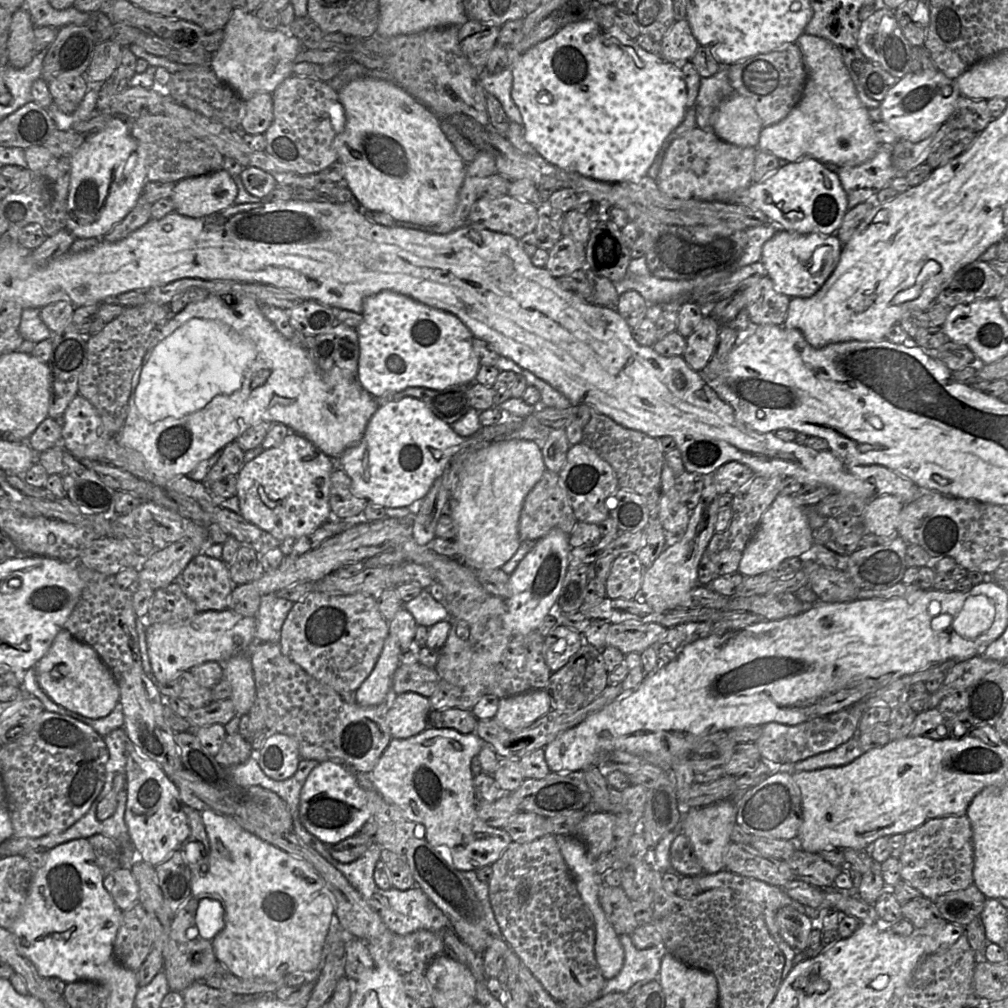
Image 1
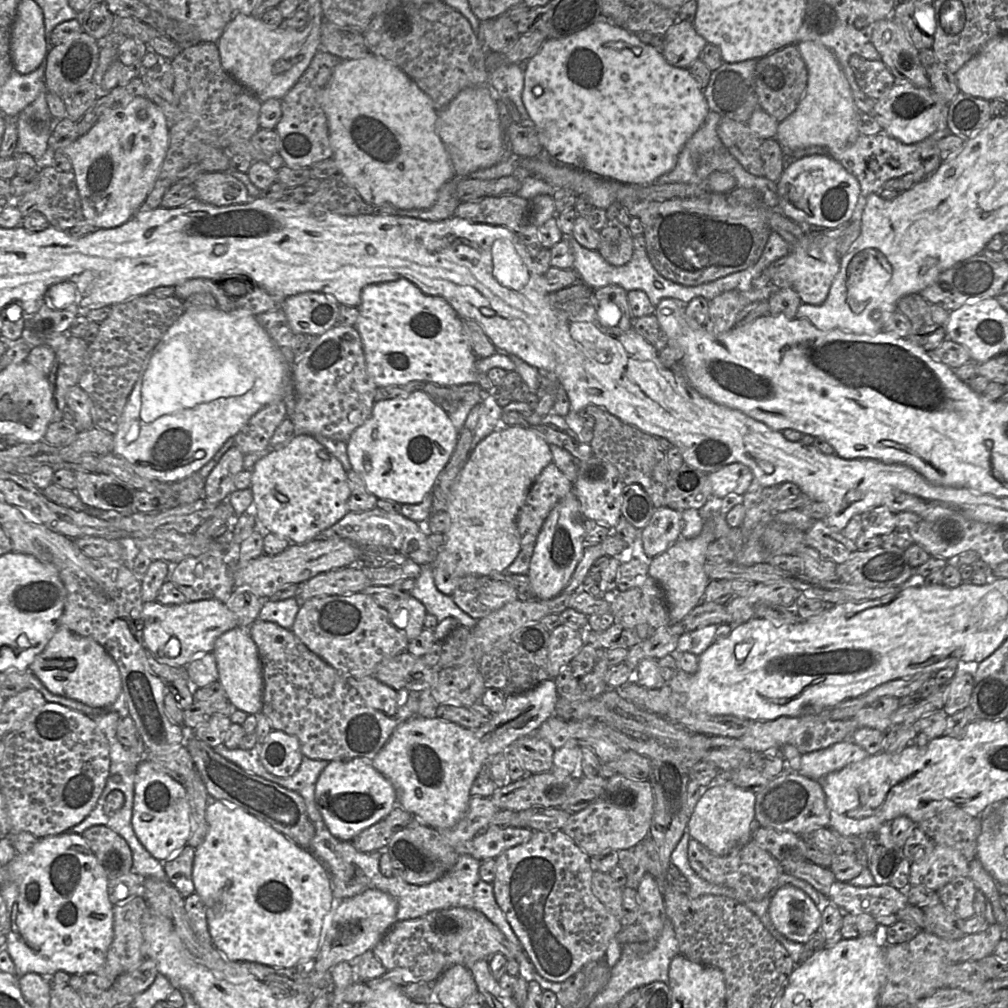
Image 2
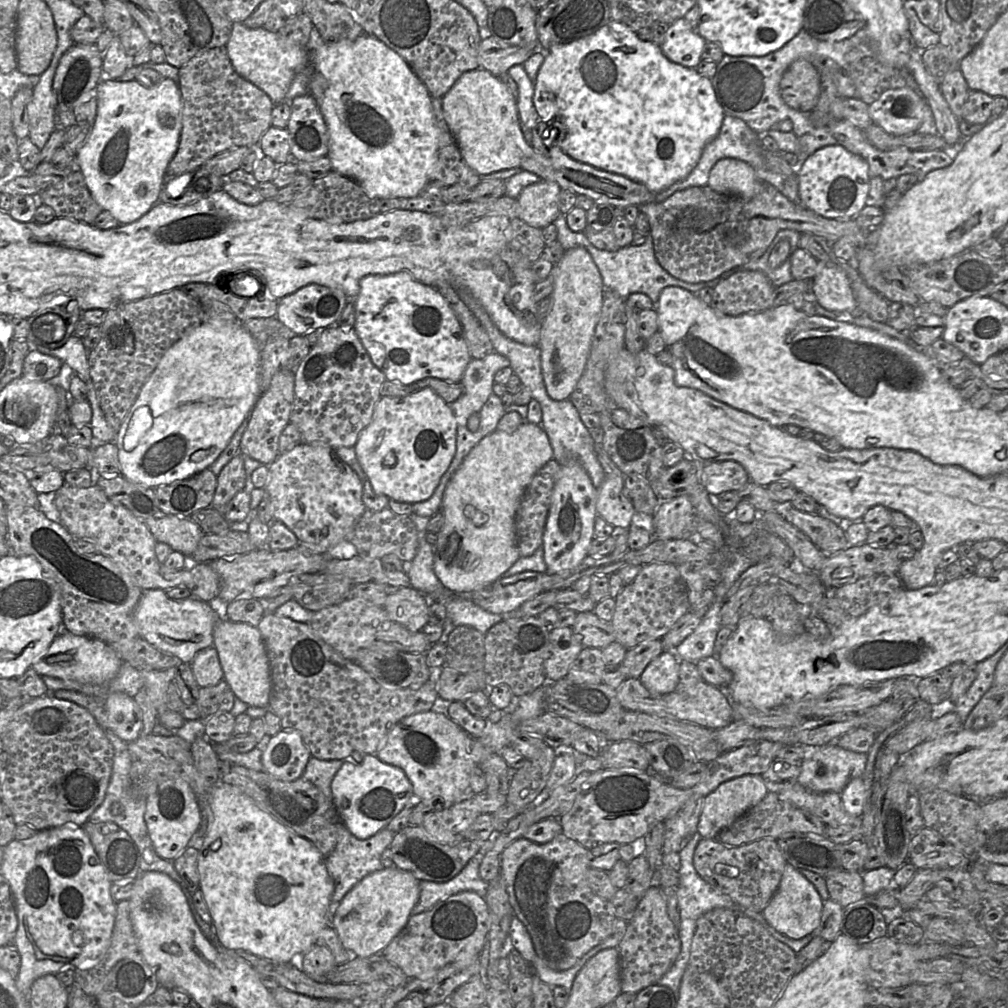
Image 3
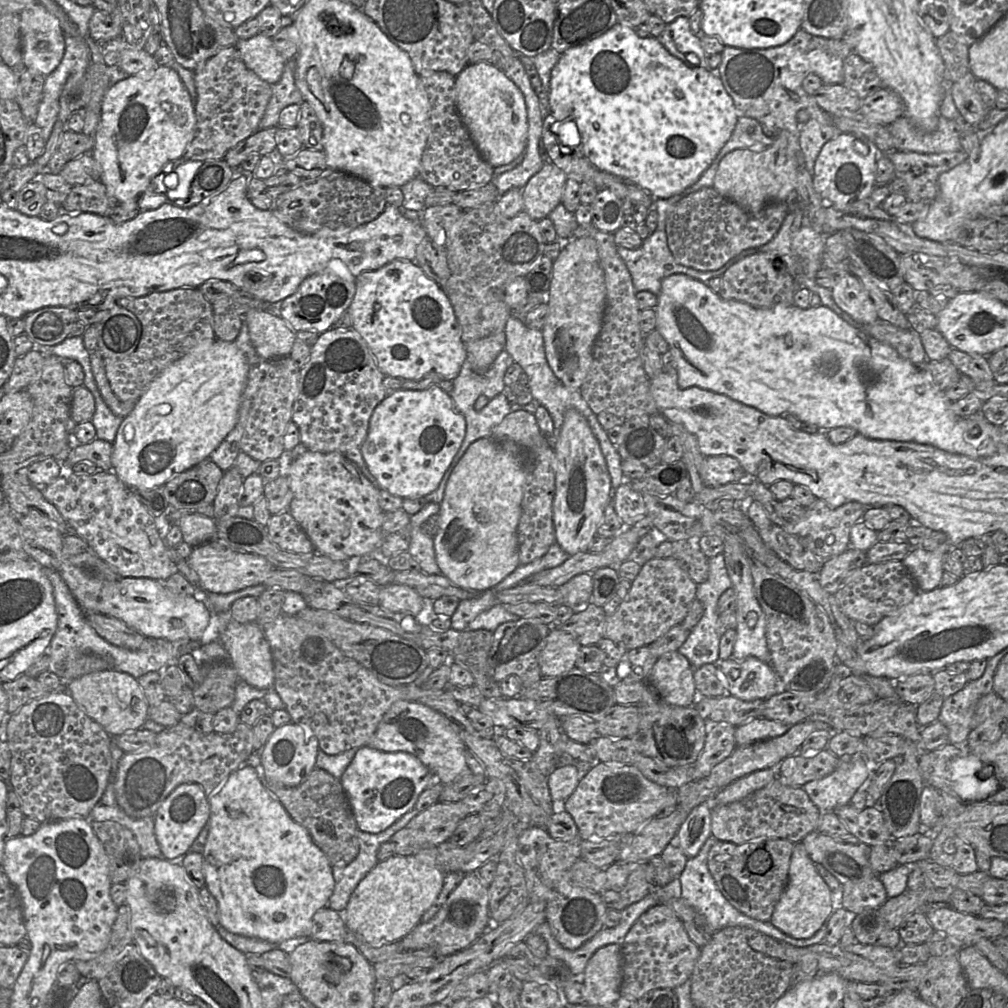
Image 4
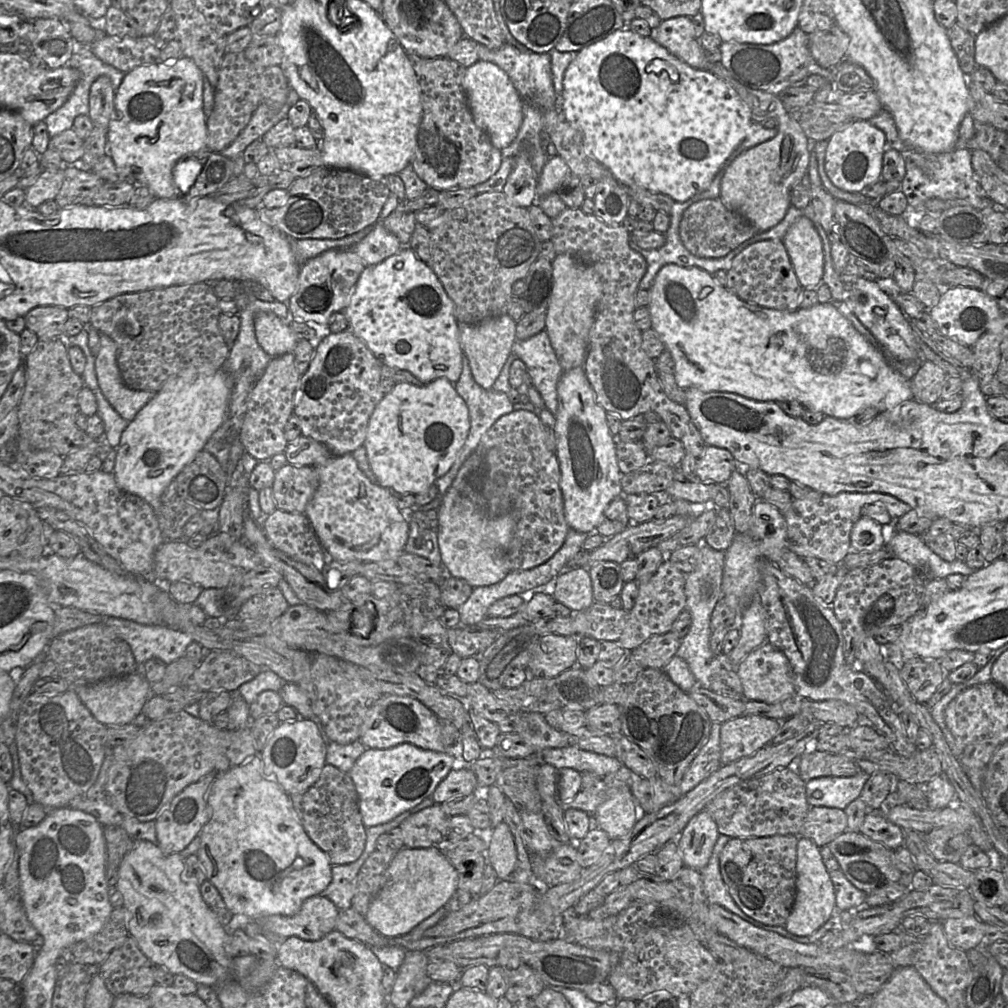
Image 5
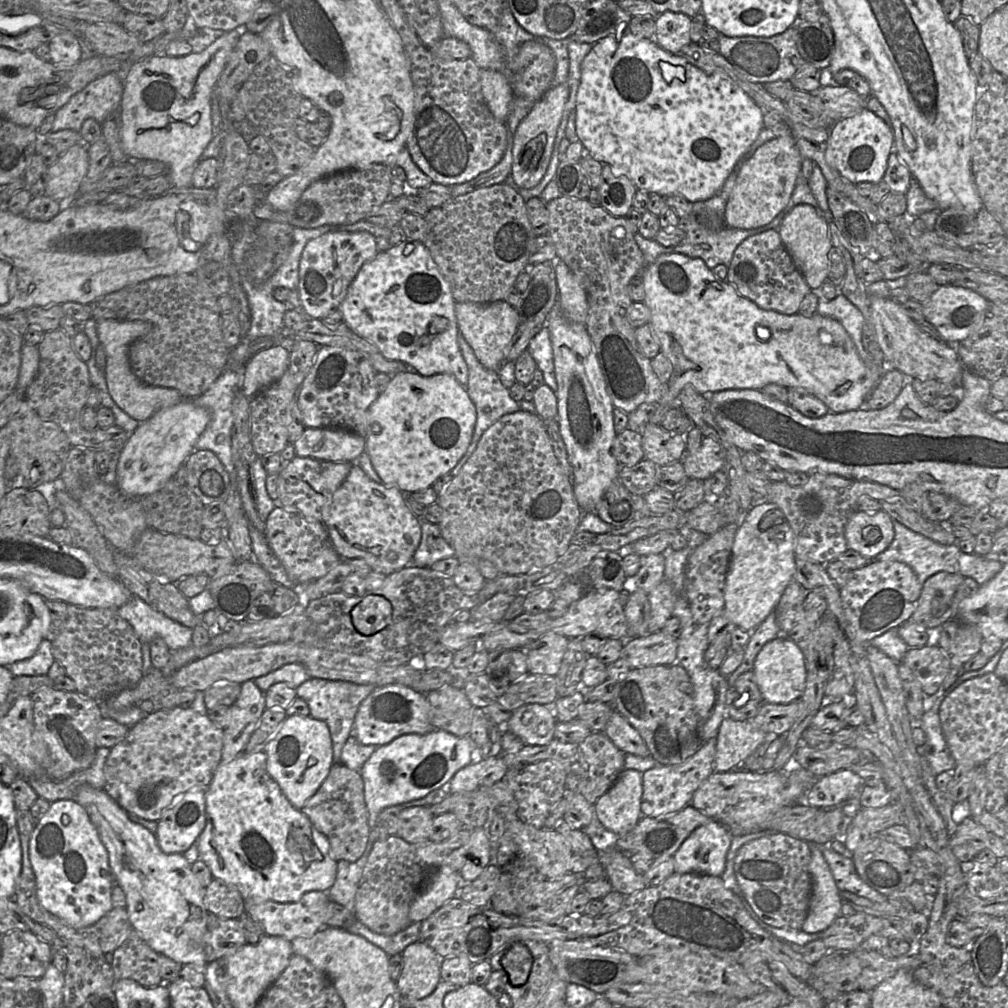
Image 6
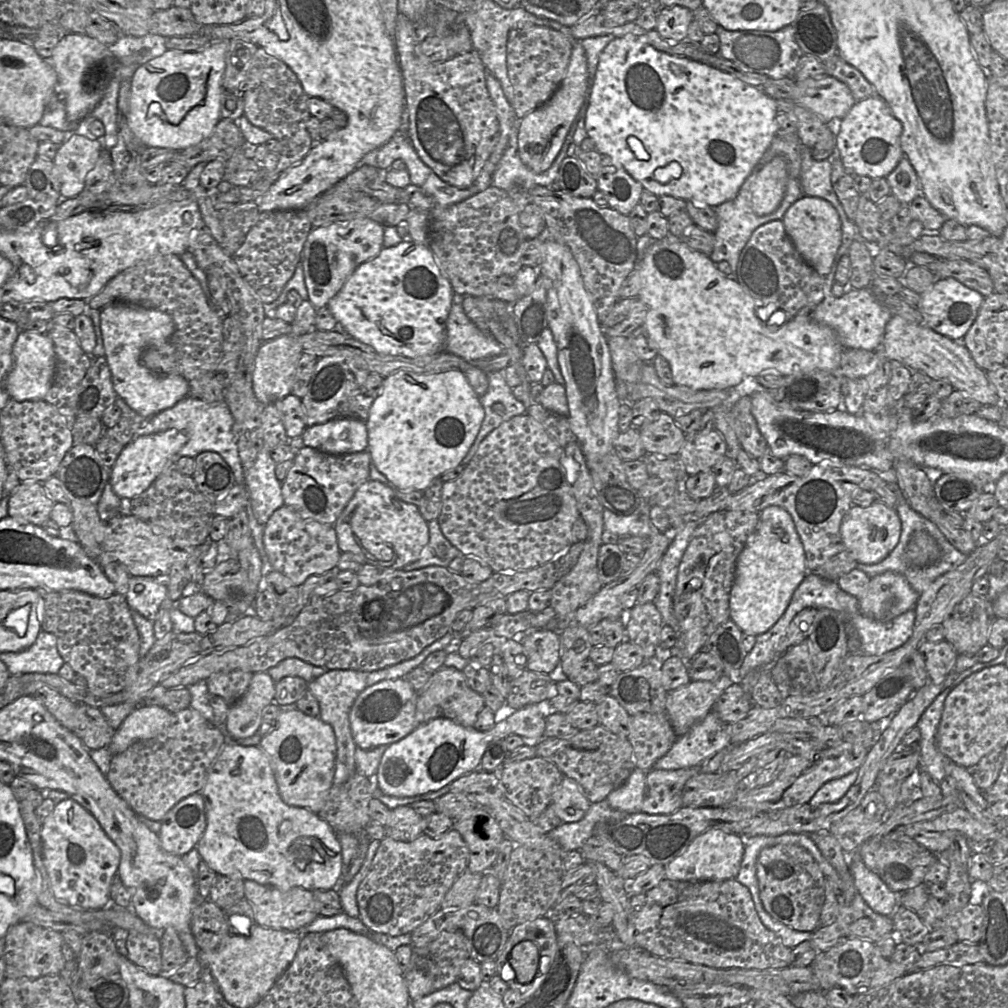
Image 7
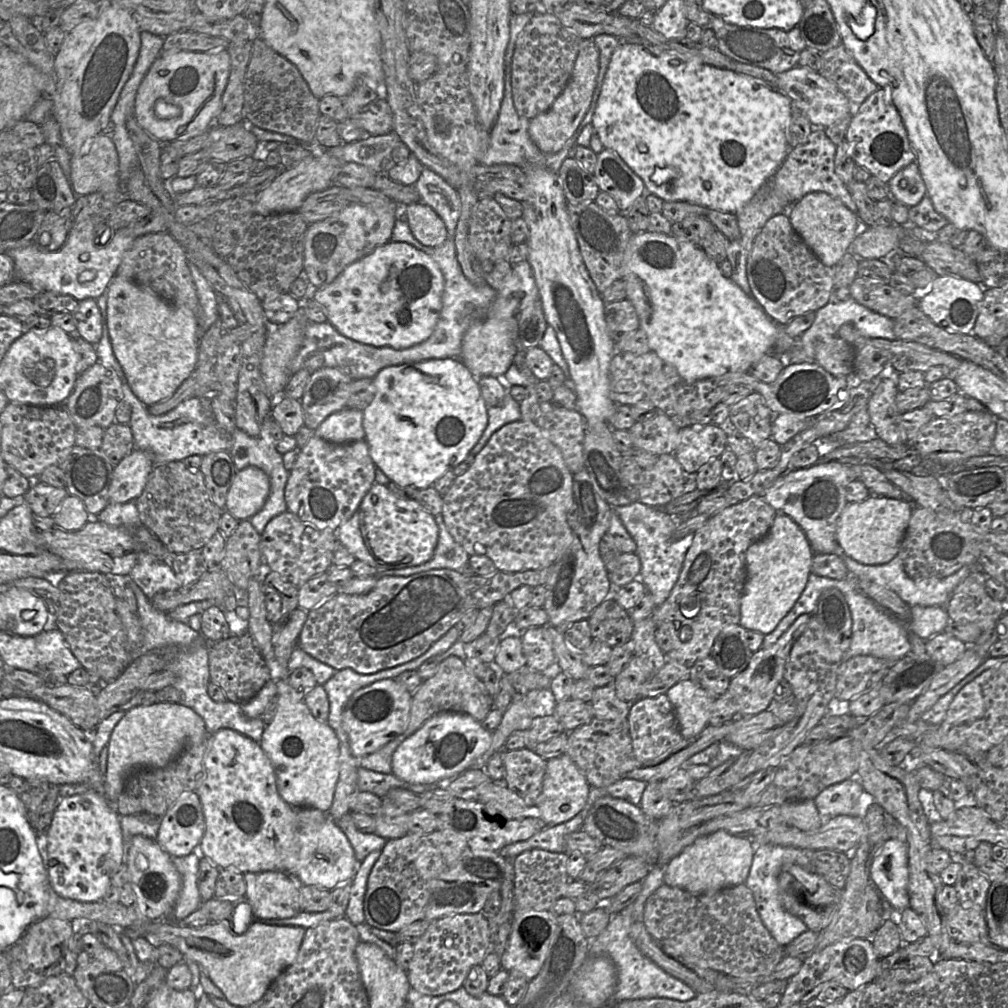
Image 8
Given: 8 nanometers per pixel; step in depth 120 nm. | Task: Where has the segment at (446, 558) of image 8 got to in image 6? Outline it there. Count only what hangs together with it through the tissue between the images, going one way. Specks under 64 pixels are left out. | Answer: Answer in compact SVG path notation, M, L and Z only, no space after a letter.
M421 519L421 541L411 565L430 567L433 563L456 555L455 549L444 539L438 524Z

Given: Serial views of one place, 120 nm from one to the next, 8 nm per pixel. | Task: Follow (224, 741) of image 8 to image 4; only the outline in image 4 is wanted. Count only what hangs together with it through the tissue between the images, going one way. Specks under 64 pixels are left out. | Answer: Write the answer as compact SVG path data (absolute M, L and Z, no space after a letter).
M242 764L234 771L225 784L212 794L209 798L209 808L210 830L202 853L203 872L205 876L205 886L218 903L220 924L229 932L278 944L292 938L309 937L313 915L319 909L328 906L329 899L334 890L334 878L332 865L325 853L314 843L307 829L295 822L279 800L266 789L262 781L260 769L246 764Z

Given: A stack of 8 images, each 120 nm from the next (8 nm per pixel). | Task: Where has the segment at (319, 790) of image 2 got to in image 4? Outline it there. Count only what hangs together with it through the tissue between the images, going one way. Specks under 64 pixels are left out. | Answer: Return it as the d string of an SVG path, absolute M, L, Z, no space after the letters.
M370 746L359 748L340 778L351 805L357 828L368 833L387 829L413 809L419 795L434 783L432 772L407 752L383 752Z

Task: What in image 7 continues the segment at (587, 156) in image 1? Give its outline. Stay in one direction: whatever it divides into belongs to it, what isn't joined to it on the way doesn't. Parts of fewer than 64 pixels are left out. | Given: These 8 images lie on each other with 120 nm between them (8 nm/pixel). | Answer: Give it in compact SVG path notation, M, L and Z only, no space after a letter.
M626 35L624 37L615 37L599 55L596 73L590 88L584 122L587 136L594 141L596 151L601 155L610 156L618 161L642 184L644 190L648 190L657 196L672 196L685 201L696 201L716 207L736 197L745 179L751 174L765 151L769 148L773 138L776 136L776 114L775 99L757 87L707 64L661 52L652 45L641 42L634 36Z

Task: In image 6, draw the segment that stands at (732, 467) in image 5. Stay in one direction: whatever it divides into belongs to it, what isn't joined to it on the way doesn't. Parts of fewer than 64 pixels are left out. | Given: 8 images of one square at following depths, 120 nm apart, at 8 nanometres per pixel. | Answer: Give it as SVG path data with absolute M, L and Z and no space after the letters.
M704 437L700 448L693 454L686 454L682 459L689 479L707 480L717 471L723 470L725 452L722 446L710 437Z

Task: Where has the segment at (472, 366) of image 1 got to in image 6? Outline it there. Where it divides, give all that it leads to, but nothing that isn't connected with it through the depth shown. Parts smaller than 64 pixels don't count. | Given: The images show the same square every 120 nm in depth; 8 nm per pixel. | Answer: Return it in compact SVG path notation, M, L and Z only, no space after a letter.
M403 241L384 252L378 252L361 267L338 309L343 322L355 334L372 344L386 359L403 362L423 376L448 373L466 387L468 368L458 345L455 303L449 283L424 244Z

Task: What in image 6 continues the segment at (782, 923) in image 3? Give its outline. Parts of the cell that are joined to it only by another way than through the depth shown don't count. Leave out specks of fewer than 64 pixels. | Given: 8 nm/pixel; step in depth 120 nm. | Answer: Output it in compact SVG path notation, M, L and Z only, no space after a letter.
M815 844L811 846L809 872L812 877L812 895L808 915L801 928L806 933L826 930L840 916L842 901L831 870Z

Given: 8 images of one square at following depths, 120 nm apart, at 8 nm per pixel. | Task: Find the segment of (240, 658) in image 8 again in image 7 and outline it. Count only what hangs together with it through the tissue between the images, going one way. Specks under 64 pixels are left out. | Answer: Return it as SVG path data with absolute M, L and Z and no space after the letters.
M243 670L215 673L206 680L208 692L210 694L222 697L227 702L228 705L232 706L247 692L254 674L255 673Z

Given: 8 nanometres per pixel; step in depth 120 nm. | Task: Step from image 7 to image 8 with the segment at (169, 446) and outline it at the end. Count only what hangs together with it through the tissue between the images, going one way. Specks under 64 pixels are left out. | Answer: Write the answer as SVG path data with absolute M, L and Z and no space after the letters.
M134 449L113 470L109 501L118 504L135 501L144 491L154 466L149 452Z

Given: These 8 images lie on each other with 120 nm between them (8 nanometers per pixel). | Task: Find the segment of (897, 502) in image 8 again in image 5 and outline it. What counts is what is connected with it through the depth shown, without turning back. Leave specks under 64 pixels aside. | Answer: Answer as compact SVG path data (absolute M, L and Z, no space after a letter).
M861 516L851 531L851 549L858 552L874 552L886 546L887 535L893 534L894 522L882 526L869 517Z

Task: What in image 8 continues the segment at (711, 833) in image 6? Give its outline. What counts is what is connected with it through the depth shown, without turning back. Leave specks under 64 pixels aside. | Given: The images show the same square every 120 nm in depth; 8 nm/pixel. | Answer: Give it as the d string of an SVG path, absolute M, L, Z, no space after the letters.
M717 831L698 838L674 857L664 868L664 884L679 887L693 894L713 893L721 889L744 884L754 855L754 843L746 838Z

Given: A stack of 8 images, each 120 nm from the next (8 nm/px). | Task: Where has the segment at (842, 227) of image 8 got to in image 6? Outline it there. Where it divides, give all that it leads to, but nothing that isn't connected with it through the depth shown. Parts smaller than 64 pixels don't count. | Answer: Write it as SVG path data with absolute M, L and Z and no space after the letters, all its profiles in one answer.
M809 204L794 206L782 220L778 231L782 243L808 286L812 290L818 290L828 279L829 251L833 247L830 239L829 225L821 215L820 208L817 207L815 209Z

